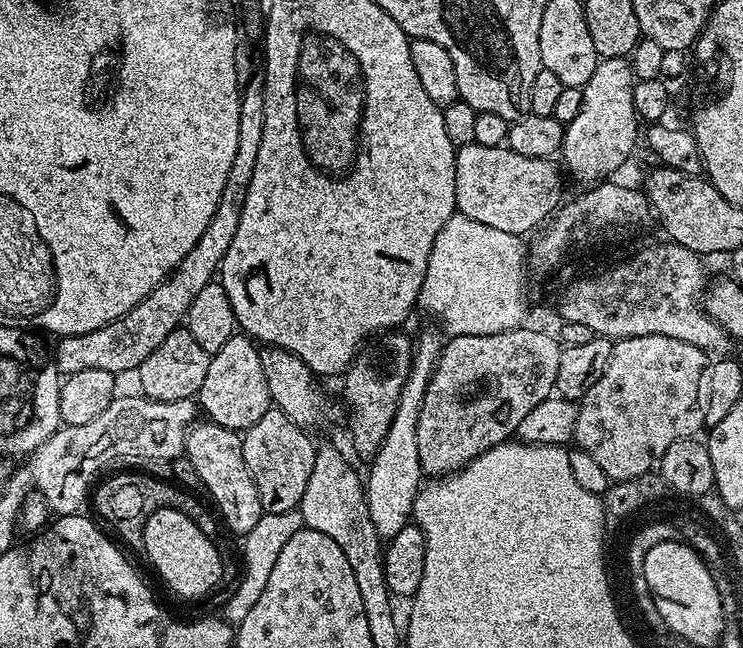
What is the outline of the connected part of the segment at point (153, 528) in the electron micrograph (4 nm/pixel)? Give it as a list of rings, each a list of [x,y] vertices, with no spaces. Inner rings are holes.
[[[163,508],[146,518],[142,552],[148,555],[153,570],[168,583],[169,590],[180,596],[196,600],[219,582],[224,564],[216,547],[217,541],[206,538],[206,534],[202,534],[202,530],[178,510]]]

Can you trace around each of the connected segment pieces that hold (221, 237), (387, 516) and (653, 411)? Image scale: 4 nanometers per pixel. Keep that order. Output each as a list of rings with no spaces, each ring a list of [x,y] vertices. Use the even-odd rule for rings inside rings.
[[[256,78],[243,85],[240,94],[240,113],[238,114],[238,150],[234,150],[234,162],[230,166],[230,174],[226,178],[226,186],[222,186],[222,198],[218,198],[218,210],[214,210],[214,218],[210,218],[210,226],[198,238],[194,250],[182,258],[182,262],[174,269],[164,283],[158,285],[138,306],[126,310],[122,318],[114,318],[106,326],[98,330],[90,330],[90,334],[59,337],[54,344],[54,359],[57,370],[64,376],[78,374],[78,370],[110,370],[113,374],[120,372],[135,373],[158,350],[158,345],[165,340],[166,334],[181,327],[182,321],[190,310],[190,302],[202,290],[202,286],[213,283],[220,271],[220,263],[230,250],[230,242],[234,242],[234,234],[238,234],[238,218],[242,218],[242,206],[246,202],[246,194],[250,190],[250,178],[254,178],[254,166],[258,162],[258,150],[262,146],[262,126],[266,122],[266,98],[264,97],[263,79]]]
[[[439,331],[424,332],[415,337],[412,345],[412,365],[406,378],[406,386],[402,386],[402,394],[396,403],[396,413],[390,422],[390,430],[382,442],[376,455],[371,457],[372,469],[366,472],[366,491],[370,518],[374,518],[374,526],[381,538],[391,538],[412,520],[412,507],[416,501],[416,493],[422,487],[420,455],[418,454],[418,418],[422,410],[422,398],[426,394],[426,386],[430,386],[430,378],[436,369],[440,352],[446,340]]]
[[[646,334],[638,338],[617,340],[612,345],[610,362],[590,390],[578,402],[578,426],[575,447],[590,454],[606,470],[609,481],[629,480],[653,471],[654,465],[674,442],[687,440],[705,427],[704,415],[698,402],[698,378],[706,363],[706,353],[690,342],[666,338],[662,334]]]

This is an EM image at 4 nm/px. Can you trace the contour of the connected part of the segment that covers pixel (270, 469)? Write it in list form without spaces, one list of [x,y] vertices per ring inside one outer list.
[[[269,406],[266,414],[243,433],[242,454],[254,478],[254,486],[258,486],[258,502],[262,502],[264,513],[286,514],[286,510],[299,509],[302,494],[306,494],[306,482],[310,482],[314,470],[317,450],[306,433],[275,406]]]

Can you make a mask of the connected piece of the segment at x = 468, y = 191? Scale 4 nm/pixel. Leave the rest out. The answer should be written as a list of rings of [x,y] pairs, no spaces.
[[[475,143],[457,148],[454,170],[457,213],[511,236],[527,237],[527,232],[539,229],[565,199],[565,177],[552,163],[551,159],[526,158],[526,154],[518,154],[506,146],[495,148]]]

